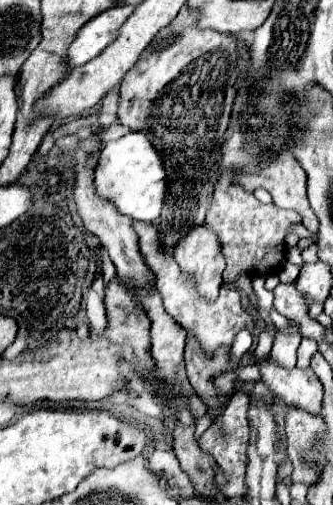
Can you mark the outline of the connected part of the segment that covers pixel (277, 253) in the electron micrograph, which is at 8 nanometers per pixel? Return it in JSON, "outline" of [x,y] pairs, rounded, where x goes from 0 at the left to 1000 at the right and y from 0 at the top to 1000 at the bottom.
{"outline":[[[694,362],[688,370],[670,374],[652,370],[616,430],[616,446],[652,465],[664,481],[664,497],[682,513],[682,533],[670,541],[676,560],[706,556],[724,537],[748,545],[832,541],[856,521],[862,450],[898,438],[904,430],[886,418],[832,414],[820,402],[814,406],[778,402],[760,382],[742,382],[718,366]]]}

